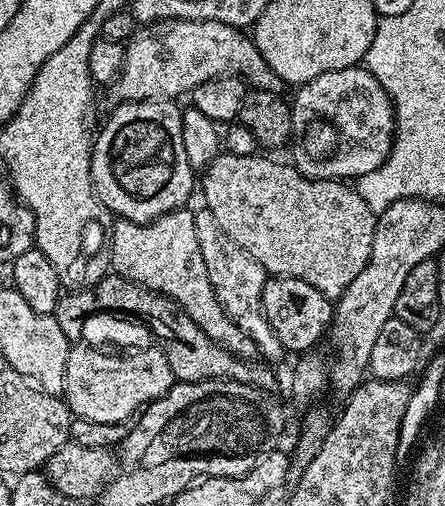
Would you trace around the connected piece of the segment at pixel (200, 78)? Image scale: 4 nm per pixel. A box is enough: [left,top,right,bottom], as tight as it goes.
[118,20,282,101]

